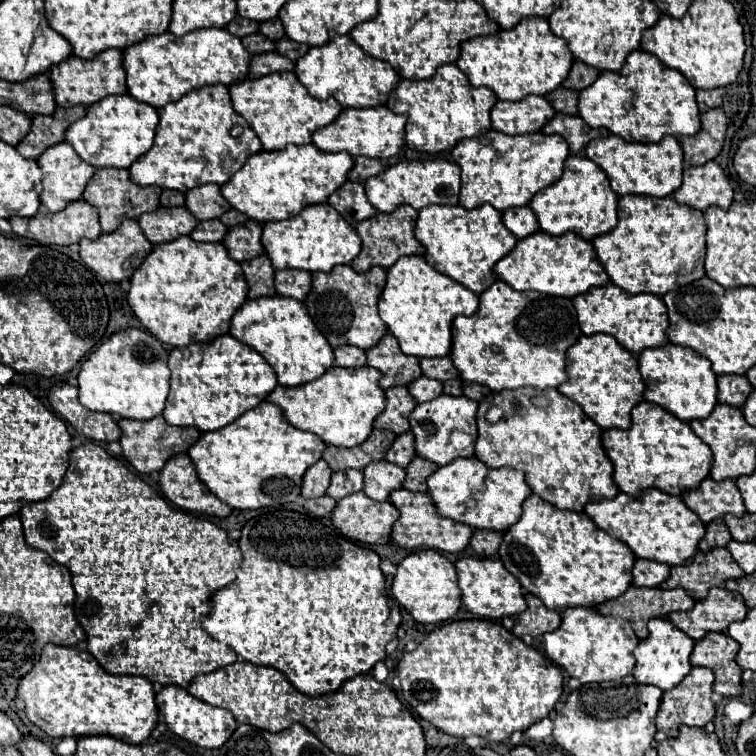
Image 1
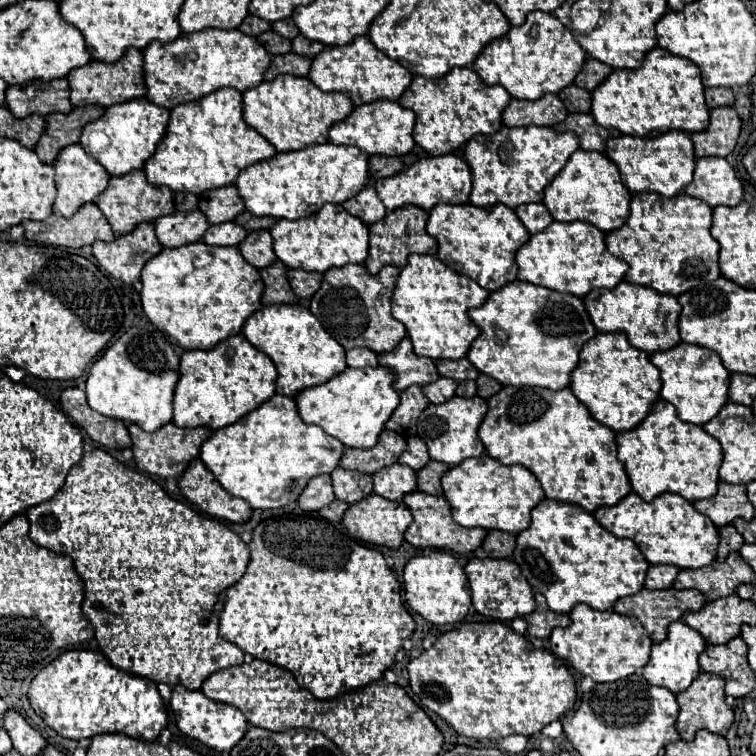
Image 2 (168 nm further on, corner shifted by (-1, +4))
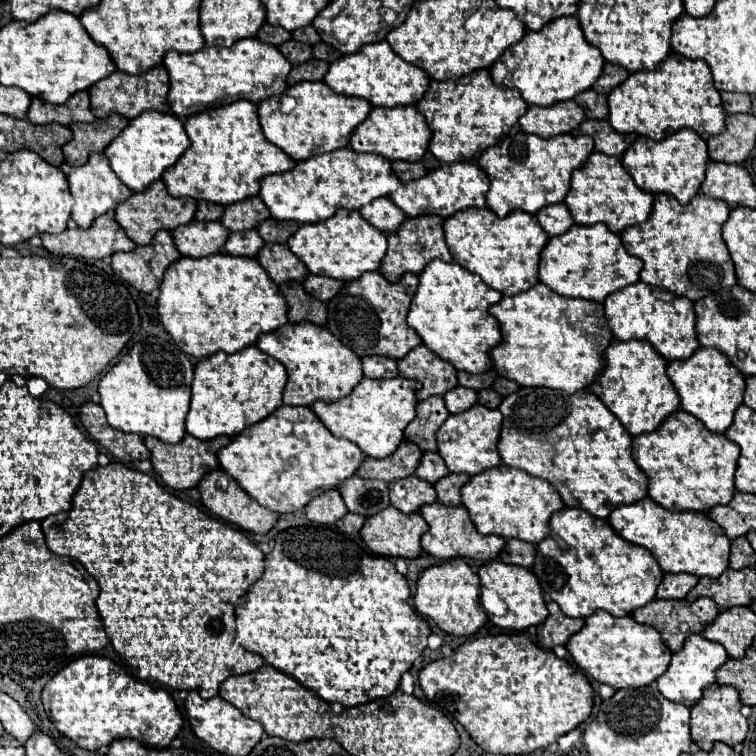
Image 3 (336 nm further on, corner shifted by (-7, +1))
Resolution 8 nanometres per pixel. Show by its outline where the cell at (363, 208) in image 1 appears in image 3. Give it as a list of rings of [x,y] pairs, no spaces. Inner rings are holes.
[[[377,198],[371,204],[363,206],[359,212],[369,224],[373,224],[375,228],[379,228],[385,234],[399,228],[403,220],[407,218],[407,214],[401,208],[397,208],[389,198]]]

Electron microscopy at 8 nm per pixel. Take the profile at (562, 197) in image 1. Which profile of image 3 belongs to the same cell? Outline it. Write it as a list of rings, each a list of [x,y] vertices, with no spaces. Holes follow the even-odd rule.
[[[593,152],[589,156],[589,162],[581,168],[573,172],[571,178],[571,190],[565,198],[565,204],[569,206],[569,212],[575,220],[575,224],[597,224],[603,222],[607,224],[607,228],[611,232],[623,232],[625,228],[633,226],[633,224],[641,224],[647,220],[647,216],[651,214],[651,204],[655,200],[655,196],[647,190],[641,190],[637,184],[633,184],[635,180],[631,178],[631,174],[623,168],[621,158],[611,158],[607,154],[599,154]]]

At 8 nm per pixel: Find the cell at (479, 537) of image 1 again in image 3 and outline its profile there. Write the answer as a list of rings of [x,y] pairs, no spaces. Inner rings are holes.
[[[513,538],[513,540],[507,540],[507,546],[499,554],[499,560],[505,562],[505,564],[515,564],[515,566],[531,568],[533,560],[535,560],[535,552],[537,552],[535,544]]]

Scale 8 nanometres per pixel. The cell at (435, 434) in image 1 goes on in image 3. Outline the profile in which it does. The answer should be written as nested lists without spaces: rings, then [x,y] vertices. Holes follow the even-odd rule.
[[[475,404],[471,410],[453,414],[447,418],[447,424],[443,424],[437,432],[437,444],[439,444],[439,454],[443,456],[447,468],[451,472],[465,472],[469,476],[475,476],[483,470],[495,468],[501,464],[501,456],[497,452],[497,442],[499,442],[499,432],[501,432],[501,412],[499,410],[489,410],[481,404]]]

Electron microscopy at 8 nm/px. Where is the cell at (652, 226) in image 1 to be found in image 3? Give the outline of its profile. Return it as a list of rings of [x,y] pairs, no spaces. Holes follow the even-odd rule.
[[[657,194],[651,216],[621,234],[627,252],[643,260],[641,282],[665,288],[677,296],[687,296],[693,302],[711,292],[735,286],[733,260],[721,236],[721,226],[729,210],[725,200],[705,194],[695,196],[687,206],[679,204],[671,194]]]

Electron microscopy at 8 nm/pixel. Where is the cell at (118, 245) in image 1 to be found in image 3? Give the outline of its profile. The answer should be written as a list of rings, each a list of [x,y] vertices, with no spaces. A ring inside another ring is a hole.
[[[159,230],[149,246],[137,246],[135,252],[117,252],[111,268],[117,276],[129,282],[139,292],[153,292],[159,288],[165,270],[181,258],[181,252],[171,240],[171,232]]]

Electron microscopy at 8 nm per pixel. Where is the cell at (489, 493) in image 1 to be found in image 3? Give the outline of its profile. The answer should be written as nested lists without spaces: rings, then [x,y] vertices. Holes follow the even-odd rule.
[[[497,466],[497,468],[489,468],[489,470],[483,470],[479,476],[473,476],[461,490],[461,498],[463,498],[463,506],[471,512],[471,520],[473,524],[477,526],[477,530],[481,534],[497,534],[505,540],[509,538],[519,538],[519,540],[525,540],[525,542],[533,542],[533,544],[539,544],[543,538],[547,538],[551,534],[551,528],[549,528],[549,520],[551,516],[565,508],[559,492],[543,478],[535,478],[531,476],[529,472],[525,470],[515,470],[511,466]]]

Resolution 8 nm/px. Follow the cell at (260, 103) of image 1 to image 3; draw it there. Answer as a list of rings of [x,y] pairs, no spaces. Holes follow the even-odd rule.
[[[303,82],[289,86],[287,91],[279,96],[278,106],[279,108],[277,96],[263,100],[259,104],[259,122],[265,138],[277,144],[293,160],[307,160],[315,154],[325,154],[349,146],[353,130],[369,116],[373,108],[363,98],[351,98],[331,92],[331,88],[327,88],[327,84],[323,82]]]

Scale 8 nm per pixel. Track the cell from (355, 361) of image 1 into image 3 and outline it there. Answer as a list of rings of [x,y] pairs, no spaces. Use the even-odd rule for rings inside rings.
[[[365,356],[363,374],[367,378],[395,378],[399,376],[397,360],[387,358],[387,356]]]

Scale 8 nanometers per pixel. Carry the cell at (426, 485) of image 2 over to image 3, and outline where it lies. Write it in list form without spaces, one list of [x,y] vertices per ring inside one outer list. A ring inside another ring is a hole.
[[[449,474],[439,484],[435,484],[439,502],[445,506],[459,506],[461,504],[461,488],[467,484],[469,476],[467,474]]]

